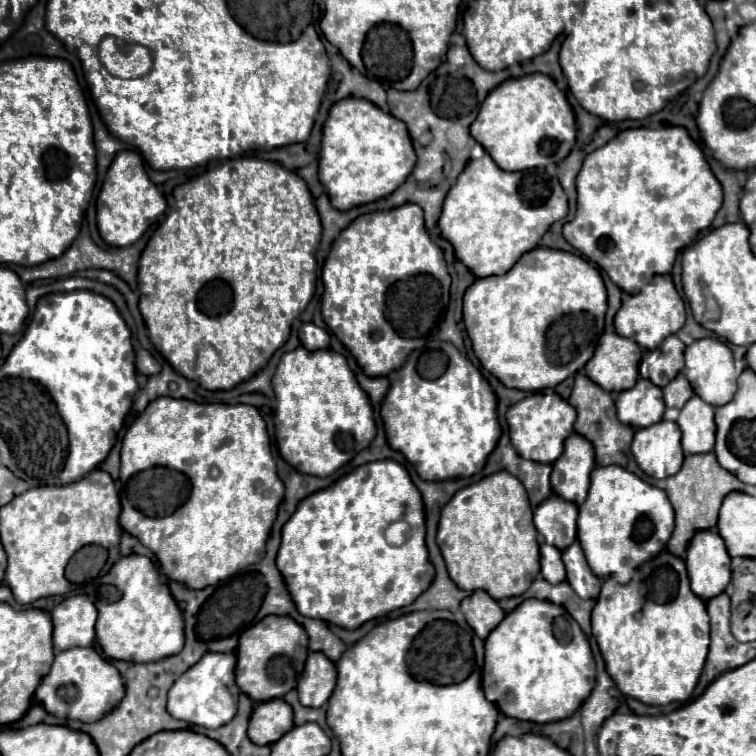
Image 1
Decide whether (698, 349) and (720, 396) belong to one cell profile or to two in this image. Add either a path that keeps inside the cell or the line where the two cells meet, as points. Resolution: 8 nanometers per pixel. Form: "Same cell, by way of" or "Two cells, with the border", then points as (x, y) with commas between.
Same cell, by way of (706, 364), (716, 367)

